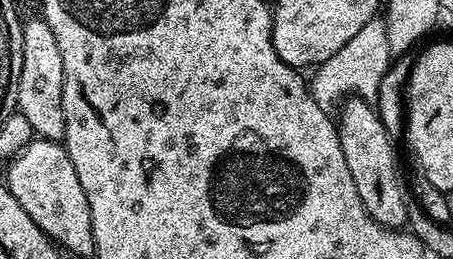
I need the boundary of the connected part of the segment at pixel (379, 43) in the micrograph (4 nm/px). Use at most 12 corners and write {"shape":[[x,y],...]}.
{"shape":[[374,17],[316,64],[311,90],[332,108],[350,93],[376,100],[391,56]]}

